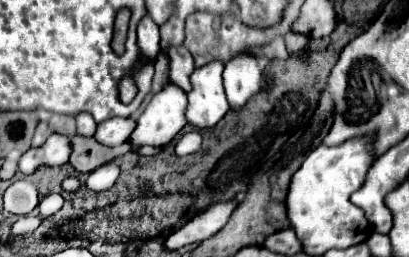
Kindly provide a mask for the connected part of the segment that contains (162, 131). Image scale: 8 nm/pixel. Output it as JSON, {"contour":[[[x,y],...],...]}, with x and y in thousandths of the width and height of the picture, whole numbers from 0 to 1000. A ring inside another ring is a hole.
{"contour":[[[411,315],[396,354],[386,354],[352,440],[337,455],[337,486],[318,525],[318,556],[328,572],[342,564],[381,564],[396,572],[416,556],[455,471],[455,354],[430,323]]]}

